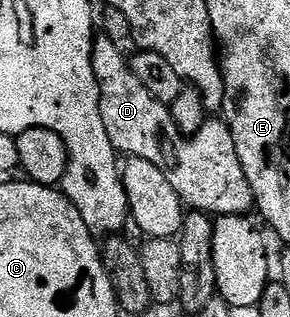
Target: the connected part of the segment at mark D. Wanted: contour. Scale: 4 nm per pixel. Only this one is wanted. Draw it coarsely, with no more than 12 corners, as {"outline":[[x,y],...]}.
{"outline":[[95,37],[101,115],[119,155],[148,160],[191,211],[249,215],[229,121],[181,134],[167,103]]}

